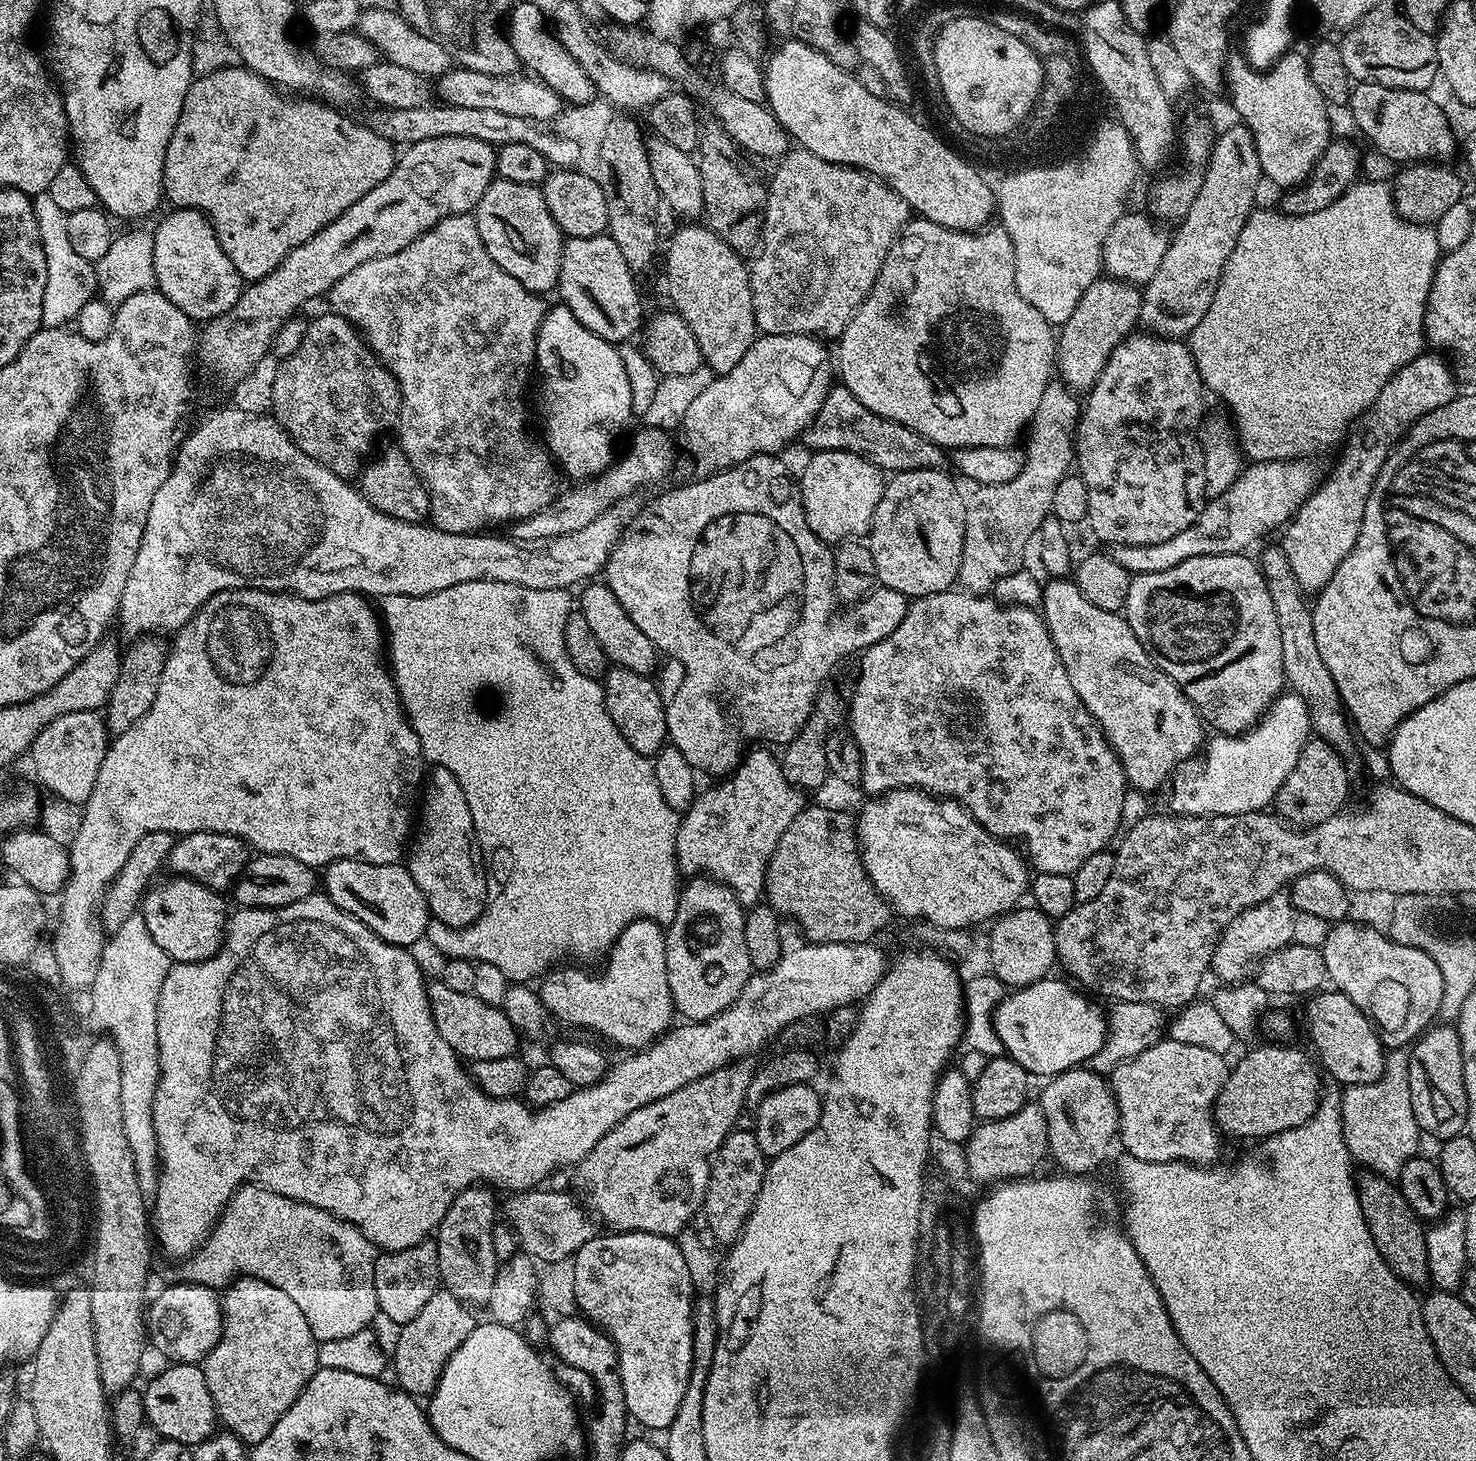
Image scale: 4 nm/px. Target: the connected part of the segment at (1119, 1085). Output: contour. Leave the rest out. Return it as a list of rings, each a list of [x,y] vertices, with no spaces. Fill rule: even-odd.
[[[1163,1038],[1149,1049],[1142,1050],[1136,1057],[1122,1061],[1113,1069],[1110,1083],[1120,1115],[1118,1140],[1121,1145],[1124,1143],[1123,1151],[1129,1156],[1150,1162],[1183,1160],[1186,1164],[1215,1165],[1221,1159],[1222,1133],[1216,1127],[1212,1107],[1226,1082],[1229,1071],[1229,1061],[1223,1055],[1214,1053],[1213,1050],[1206,1050],[1205,1047],[1192,1046],[1171,1038]]]

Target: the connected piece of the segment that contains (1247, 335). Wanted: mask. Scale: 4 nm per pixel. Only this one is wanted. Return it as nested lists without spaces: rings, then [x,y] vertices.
[[[1361,179],[1348,188],[1346,194],[1338,198],[1338,202],[1330,202],[1326,210],[1318,210],[1314,214],[1285,216],[1279,210],[1260,211],[1253,210],[1242,226],[1238,242],[1234,250],[1230,250],[1230,258],[1220,275],[1218,290],[1214,290],[1214,302],[1210,302],[1210,310],[1206,310],[1202,322],[1194,326],[1186,343],[1198,366],[1198,374],[1204,380],[1205,389],[1211,395],[1213,392],[1214,395],[1221,396],[1225,406],[1232,411],[1230,420],[1243,455],[1252,462],[1302,460],[1315,457],[1315,452],[1326,451],[1331,444],[1339,445],[1352,427],[1352,421],[1372,405],[1374,398],[1378,398],[1378,390],[1382,390],[1382,386],[1386,386],[1389,378],[1399,368],[1406,366],[1406,362],[1425,351],[1424,315],[1430,298],[1432,279],[1440,265],[1442,247],[1440,248],[1440,240],[1436,237],[1435,227],[1403,220],[1396,213],[1392,189],[1382,180]]]

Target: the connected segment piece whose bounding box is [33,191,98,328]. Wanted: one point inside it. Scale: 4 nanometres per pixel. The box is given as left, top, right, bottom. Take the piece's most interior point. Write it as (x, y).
(70, 280)

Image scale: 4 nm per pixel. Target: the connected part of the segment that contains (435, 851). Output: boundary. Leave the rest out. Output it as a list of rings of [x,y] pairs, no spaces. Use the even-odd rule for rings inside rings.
[[[433,767],[431,771],[427,773],[426,783],[422,788],[424,809],[421,812],[419,809],[418,812],[414,839],[411,841],[410,851],[406,856],[406,867],[408,873],[414,878],[418,890],[422,890],[422,894],[426,898],[426,906],[431,919],[438,919],[446,926],[468,928],[484,912],[488,873],[484,870],[476,847],[474,818],[470,818],[470,805],[466,803],[466,794],[462,794],[462,786],[454,778],[454,774],[450,774],[450,770]]]

